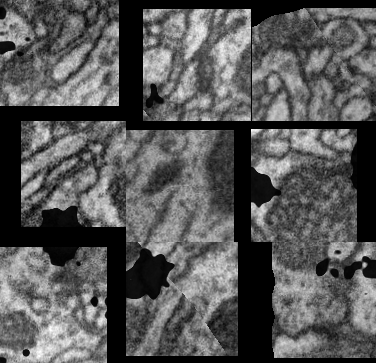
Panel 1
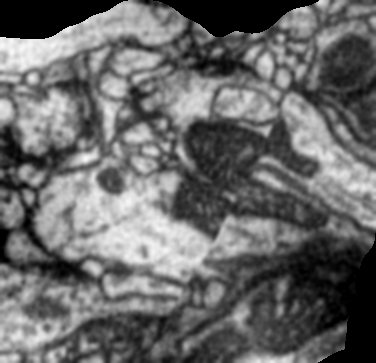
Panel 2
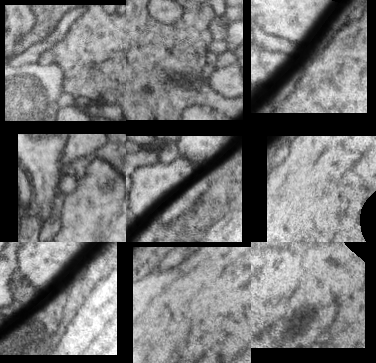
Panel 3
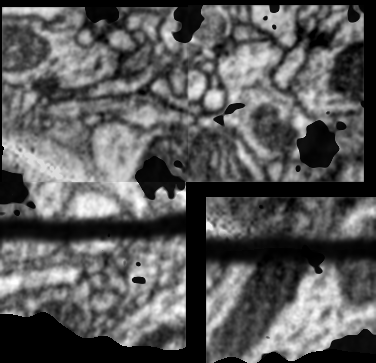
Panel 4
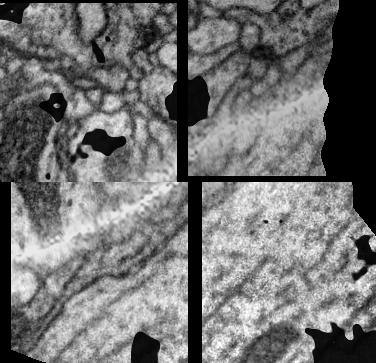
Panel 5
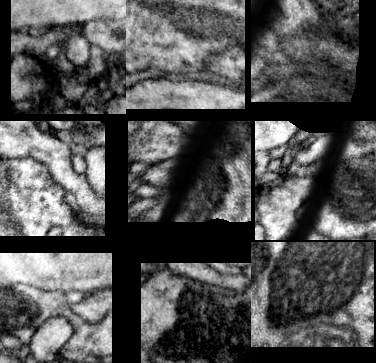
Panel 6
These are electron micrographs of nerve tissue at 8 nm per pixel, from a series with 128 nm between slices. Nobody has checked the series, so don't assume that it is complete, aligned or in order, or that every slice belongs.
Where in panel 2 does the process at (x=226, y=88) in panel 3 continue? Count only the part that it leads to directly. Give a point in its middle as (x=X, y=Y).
(x=141, y=133)

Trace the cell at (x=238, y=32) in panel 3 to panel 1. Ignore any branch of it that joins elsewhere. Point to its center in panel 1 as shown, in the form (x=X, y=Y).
(x=341, y=39)

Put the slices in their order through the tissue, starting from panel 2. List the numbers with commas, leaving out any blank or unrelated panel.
2, 6, 4, 1, 5, 3

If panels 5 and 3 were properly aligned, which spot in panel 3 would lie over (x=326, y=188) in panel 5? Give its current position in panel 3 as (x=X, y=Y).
(x=351, y=179)

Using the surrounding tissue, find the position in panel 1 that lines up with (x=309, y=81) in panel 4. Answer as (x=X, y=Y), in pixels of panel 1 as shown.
(x=210, y=82)

